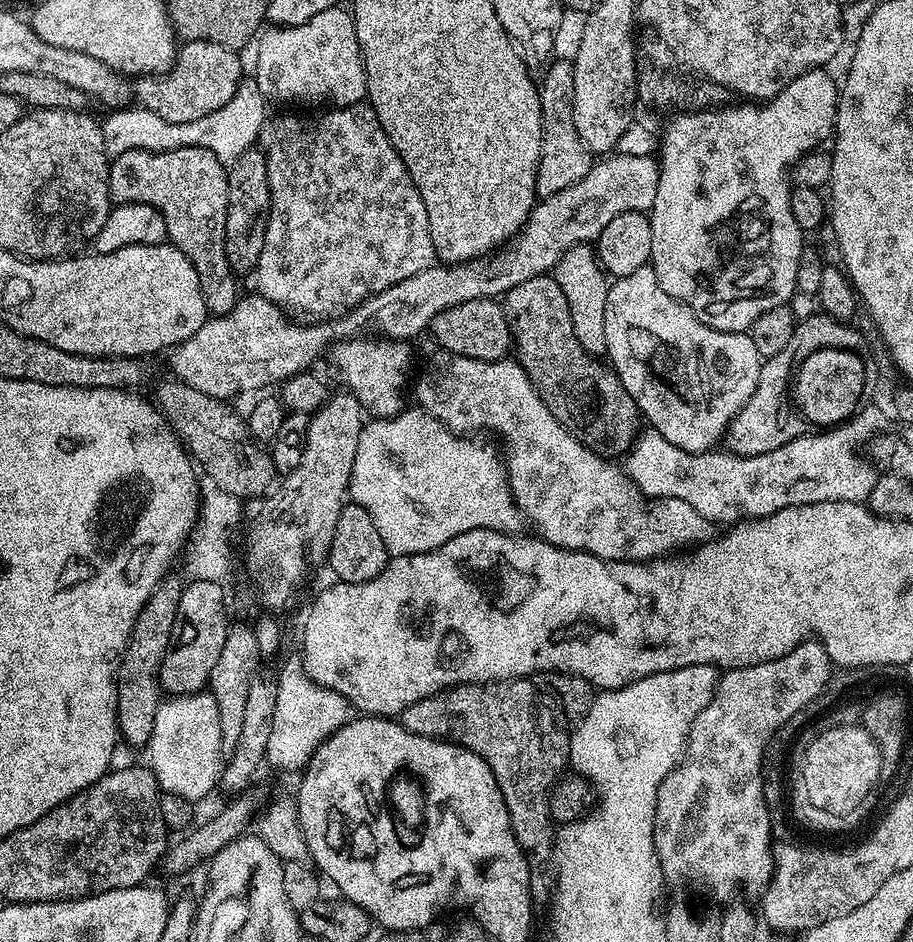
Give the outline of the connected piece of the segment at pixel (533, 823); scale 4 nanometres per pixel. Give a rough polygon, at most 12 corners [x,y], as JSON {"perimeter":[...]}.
{"perimeter":[[531,679],[457,684],[400,725],[490,766],[533,905],[554,891],[567,731]]}

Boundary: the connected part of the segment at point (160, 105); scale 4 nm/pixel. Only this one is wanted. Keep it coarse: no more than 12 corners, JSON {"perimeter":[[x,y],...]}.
{"perimeter":[[191,40],[167,73],[138,76],[135,101],[168,122],[226,106],[241,56]]}

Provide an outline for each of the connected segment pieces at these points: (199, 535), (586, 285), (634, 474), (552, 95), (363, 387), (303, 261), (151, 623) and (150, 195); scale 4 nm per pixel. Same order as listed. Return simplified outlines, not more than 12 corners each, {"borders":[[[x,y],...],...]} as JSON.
{"borders":[[[210,476],[185,555],[189,581],[223,583],[243,499]],[[595,247],[566,250],[554,275],[574,338],[603,357],[610,280]],[[876,408],[778,450],[692,453],[645,429],[625,473],[713,525],[867,501]],[[572,60],[539,77],[536,195],[586,178],[594,163],[574,126]],[[356,334],[332,364],[369,417],[404,411],[411,343]],[[371,103],[265,119],[255,291],[328,318],[438,260]],[[165,576],[116,673],[116,727],[147,745],[185,581]],[[130,150],[116,204],[154,206],[212,316],[240,299],[228,168],[210,150]]]}

